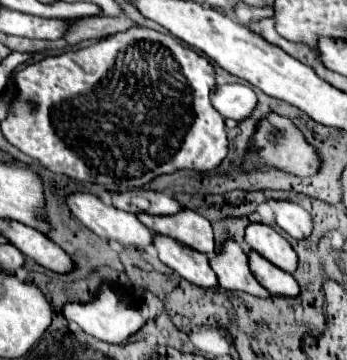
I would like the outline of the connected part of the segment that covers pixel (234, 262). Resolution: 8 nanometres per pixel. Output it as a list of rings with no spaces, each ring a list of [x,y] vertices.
[[[225,239],[221,249],[209,255],[209,265],[215,271],[219,285],[233,291],[245,291],[253,293],[257,297],[267,297],[269,291],[259,285],[259,281],[253,277],[247,265],[245,251],[239,243],[233,239]]]

